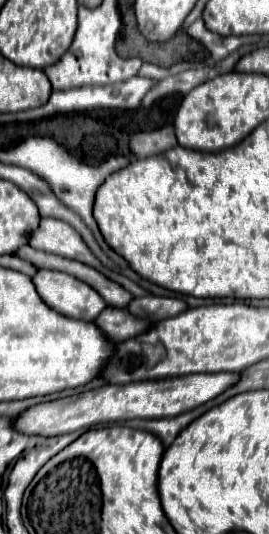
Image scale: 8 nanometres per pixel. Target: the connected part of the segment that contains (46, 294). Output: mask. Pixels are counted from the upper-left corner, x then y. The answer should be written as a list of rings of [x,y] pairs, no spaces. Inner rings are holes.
[[[38,270],[32,278],[42,302],[62,316],[76,320],[94,320],[106,302],[90,286],[58,270]]]

